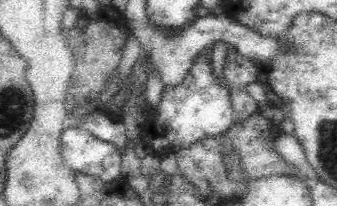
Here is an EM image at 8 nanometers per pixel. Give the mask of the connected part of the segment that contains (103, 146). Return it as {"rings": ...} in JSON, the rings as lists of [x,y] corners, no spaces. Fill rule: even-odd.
{"rings":[[[69,126],[62,132],[61,156],[76,175],[90,174],[103,184],[121,177],[120,152],[85,127]]]}

